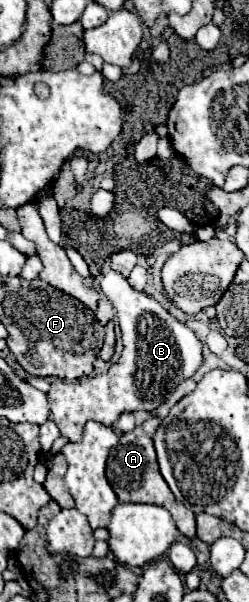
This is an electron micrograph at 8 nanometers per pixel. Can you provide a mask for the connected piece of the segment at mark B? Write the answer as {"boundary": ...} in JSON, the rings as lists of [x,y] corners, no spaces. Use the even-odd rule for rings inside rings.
{"boundary":[[[108,270],[102,276],[100,288],[118,312],[124,350],[120,360],[112,364],[106,374],[82,378],[78,382],[52,382],[48,390],[50,420],[70,442],[80,442],[88,420],[102,426],[112,426],[124,412],[154,412],[180,382],[194,376],[194,372],[202,366],[202,340],[156,300],[134,290],[126,278],[114,270]]]}

